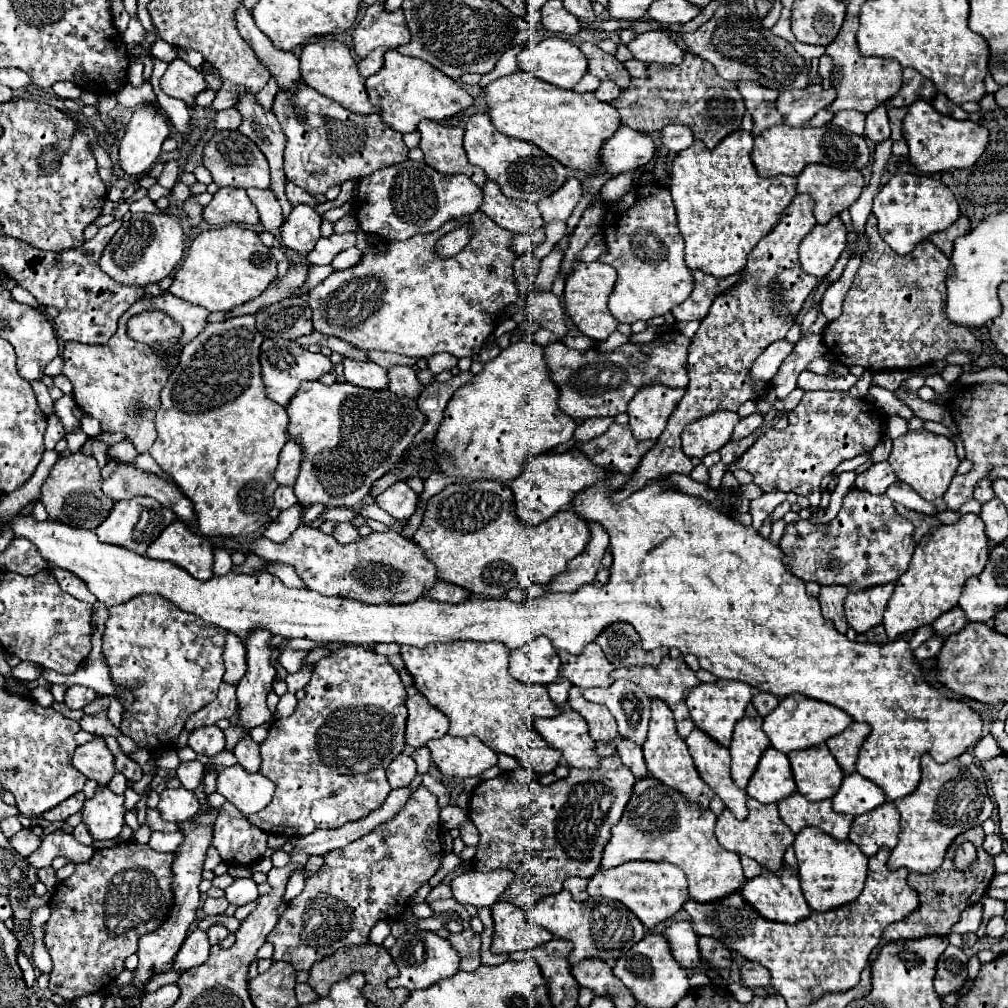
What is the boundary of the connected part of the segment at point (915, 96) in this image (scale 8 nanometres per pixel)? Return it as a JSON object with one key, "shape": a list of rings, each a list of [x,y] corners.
{"shape":[[[903,68],[903,84],[895,98],[889,100],[889,106],[909,106],[915,100],[931,100],[937,94],[935,86],[911,68]]]}

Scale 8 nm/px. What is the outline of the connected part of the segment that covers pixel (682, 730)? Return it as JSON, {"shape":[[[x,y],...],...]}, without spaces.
{"shape":[[[665,656],[665,658],[661,660],[661,664],[657,664],[657,666],[647,666],[647,664],[645,664],[643,668],[617,668],[617,670],[611,672],[611,678],[615,678],[615,680],[617,680],[617,678],[627,678],[627,680],[635,682],[637,686],[641,686],[641,690],[643,690],[649,698],[659,698],[659,700],[663,700],[663,702],[673,710],[673,714],[675,714],[675,722],[677,722],[677,732],[679,732],[679,736],[687,738],[689,732],[695,728],[695,724],[693,724],[693,720],[691,720],[691,714],[689,714],[689,710],[687,710],[687,706],[685,706],[685,696],[687,696],[687,692],[689,692],[693,686],[699,684],[699,680],[697,680],[695,672],[693,672],[681,658],[673,660],[673,658]]]}

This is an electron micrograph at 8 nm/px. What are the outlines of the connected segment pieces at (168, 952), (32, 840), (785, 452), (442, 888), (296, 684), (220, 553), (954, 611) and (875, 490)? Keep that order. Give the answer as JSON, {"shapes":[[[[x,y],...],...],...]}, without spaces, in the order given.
{"shapes":[[[[181,822],[179,824],[181,832],[185,834],[181,846],[177,848],[179,856],[173,862],[173,888],[175,888],[175,908],[171,910],[171,916],[163,922],[163,928],[145,934],[143,940],[139,940],[139,966],[137,966],[137,974],[133,978],[135,986],[145,986],[145,982],[153,976],[153,974],[161,974],[171,970],[173,960],[183,944],[183,940],[187,938],[187,932],[191,928],[191,924],[195,922],[195,912],[199,908],[199,882],[201,882],[201,872],[203,872],[203,860],[205,860],[205,852],[211,846],[211,828],[197,828],[189,822]]],[[[21,830],[21,832],[17,832],[11,840],[11,846],[23,856],[23,858],[27,858],[27,856],[31,856],[37,848],[39,848],[39,844],[41,844],[41,838],[39,836],[35,836],[31,830]]],[[[805,392],[805,396],[801,398],[801,402],[797,404],[797,408],[789,414],[789,426],[785,430],[767,430],[743,456],[739,456],[737,460],[733,460],[731,464],[727,464],[727,468],[733,470],[747,470],[753,474],[755,484],[759,484],[765,492],[795,492],[795,494],[803,494],[809,498],[811,506],[817,508],[819,500],[821,500],[821,480],[831,474],[837,464],[841,460],[849,460],[855,458],[859,454],[867,454],[871,452],[885,434],[885,426],[883,426],[883,414],[879,412],[879,408],[863,398],[851,398],[845,392]]],[[[441,882],[441,884],[437,884],[437,886],[431,890],[431,894],[427,896],[425,902],[433,902],[433,900],[437,900],[437,898],[449,898],[449,896],[451,896],[451,886],[445,884],[445,882]]],[[[315,648],[315,650],[311,650],[311,652],[309,652],[309,656],[307,656],[307,658],[303,658],[301,670],[299,670],[299,672],[295,672],[295,674],[287,674],[285,682],[287,682],[287,686],[289,686],[289,692],[293,692],[293,694],[295,694],[297,690],[301,690],[301,688],[311,680],[313,664],[315,664],[321,656],[325,656],[325,648]]],[[[215,550],[215,562],[213,562],[213,574],[215,576],[225,576],[231,572],[231,554],[227,550]]],[[[955,606],[955,608],[951,608],[951,612],[945,612],[943,616],[939,616],[939,620],[935,620],[935,624],[933,624],[935,634],[939,634],[939,636],[951,636],[951,634],[959,632],[967,624],[967,618],[963,616],[961,610],[963,608]]],[[[877,462],[865,472],[857,474],[857,488],[863,488],[871,494],[885,494],[887,488],[897,480],[895,472],[891,472],[891,466],[887,462]]]]}

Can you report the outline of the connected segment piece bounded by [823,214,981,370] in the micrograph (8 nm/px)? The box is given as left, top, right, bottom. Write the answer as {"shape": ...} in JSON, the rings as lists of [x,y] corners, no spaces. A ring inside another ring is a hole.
{"shape":[[[871,214],[865,236],[869,250],[863,254],[861,268],[843,300],[842,314],[825,326],[825,346],[837,362],[863,366],[867,370],[919,368],[923,360],[945,360],[951,352],[969,352],[975,362],[981,356],[981,340],[969,330],[951,324],[945,316],[945,278],[949,258],[929,240],[919,242],[907,256],[895,254],[877,232]],[[917,290],[923,290],[917,298]]]}

